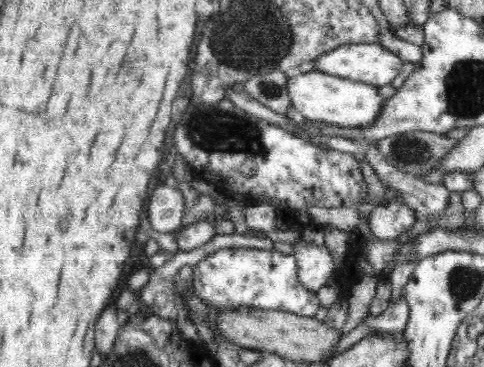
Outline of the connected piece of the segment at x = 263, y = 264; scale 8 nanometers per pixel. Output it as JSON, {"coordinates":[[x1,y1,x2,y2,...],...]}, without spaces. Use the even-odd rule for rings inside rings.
{"coordinates":[[234,247,228,249,218,249,214,253,210,253,198,261,193,267,193,293,206,303,215,315,225,314,226,312,230,314,249,314,252,310,261,310,261,311,288,311,290,314,298,314,304,317,312,317,316,315,316,311,320,309,320,298,313,291,308,291,305,287,299,283,297,276,297,261,295,255,283,254,282,252,277,252,272,249,252,249,248,247]]}

